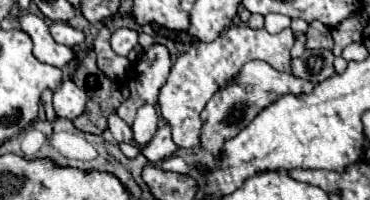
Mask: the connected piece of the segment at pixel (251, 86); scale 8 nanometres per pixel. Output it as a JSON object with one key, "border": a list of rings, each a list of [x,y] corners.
{"border":[[[249,61],[243,65],[243,69],[211,97],[211,101],[205,105],[201,117],[203,117],[203,129],[201,129],[201,149],[205,153],[211,153],[215,159],[219,159],[219,153],[223,153],[223,141],[229,141],[239,133],[239,129],[245,129],[267,105],[275,103],[281,95],[287,93],[311,93],[313,85],[309,81],[303,81],[299,77],[293,77],[291,73],[275,71],[265,61]]]}

